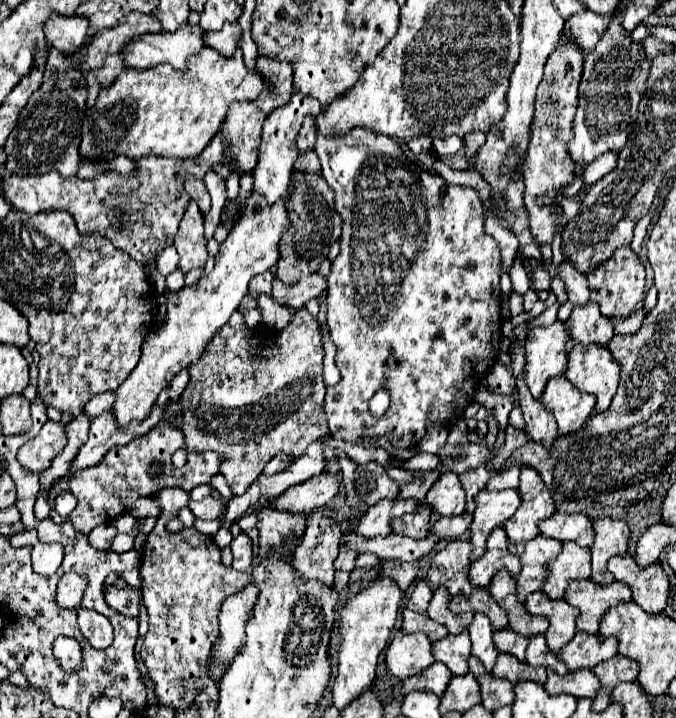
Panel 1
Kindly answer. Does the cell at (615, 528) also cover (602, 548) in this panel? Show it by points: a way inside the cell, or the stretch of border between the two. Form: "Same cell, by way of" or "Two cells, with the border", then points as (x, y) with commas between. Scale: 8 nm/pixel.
Same cell, by way of (612, 539)

